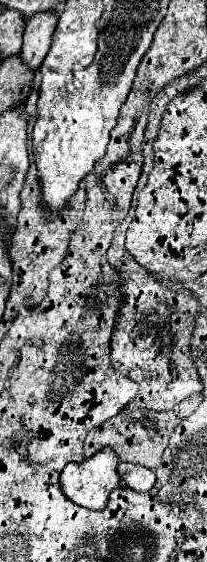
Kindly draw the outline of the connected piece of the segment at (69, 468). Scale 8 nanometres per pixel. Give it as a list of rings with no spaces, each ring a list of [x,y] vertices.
[[[101,448],[97,454],[83,462],[69,462],[61,472],[61,488],[67,498],[71,498],[75,504],[89,508],[89,510],[103,510],[107,506],[109,494],[121,484],[121,476],[117,472],[119,466],[119,454],[113,448]]]

